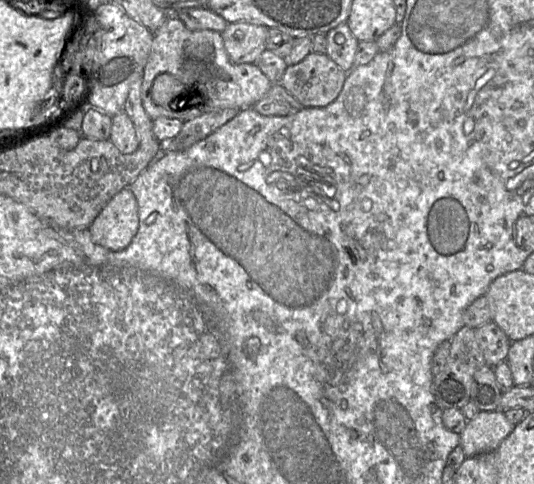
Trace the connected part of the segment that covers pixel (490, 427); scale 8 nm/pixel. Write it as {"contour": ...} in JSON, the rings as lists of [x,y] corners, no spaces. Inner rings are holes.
{"contour":[[[501,410],[478,412],[460,435],[460,446],[466,458],[495,452],[514,428]]]}

